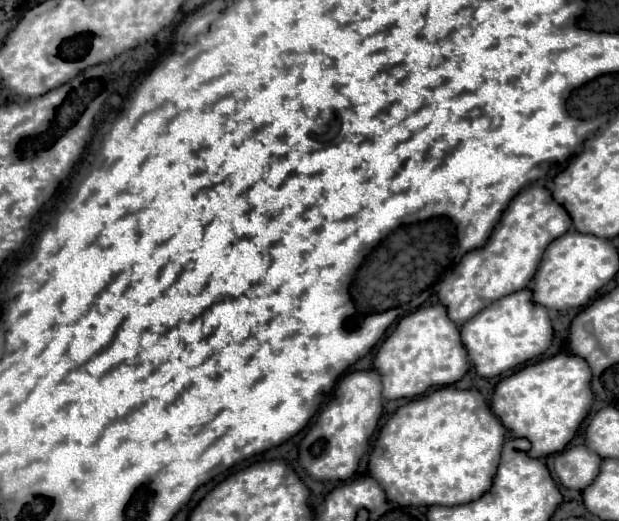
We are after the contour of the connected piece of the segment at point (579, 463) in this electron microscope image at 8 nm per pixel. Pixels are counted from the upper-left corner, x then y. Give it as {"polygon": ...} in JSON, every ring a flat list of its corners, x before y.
{"polygon":[[587,445,569,447,555,457,555,473,567,489,583,491,599,475,599,467,601,457,587,449]]}

